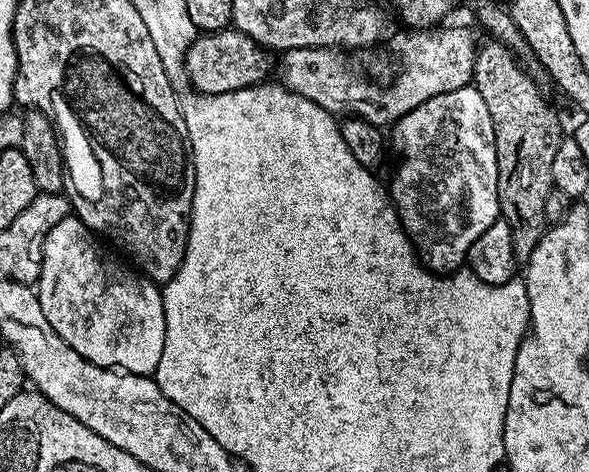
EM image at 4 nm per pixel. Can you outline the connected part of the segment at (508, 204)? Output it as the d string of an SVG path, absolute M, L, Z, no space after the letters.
M486 41L476 51L476 63L472 73L472 82L476 90L482 92L486 108L490 111L490 120L494 120L494 148L498 156L498 204L500 217L510 224L514 236L514 256L517 263L524 264L531 259L538 240L544 235L546 223L546 196L553 190L552 173L554 172L554 155L558 144L566 136L566 130L560 127L560 118L556 110L544 99L545 91L537 86L522 66L513 58L511 51L503 43Z

